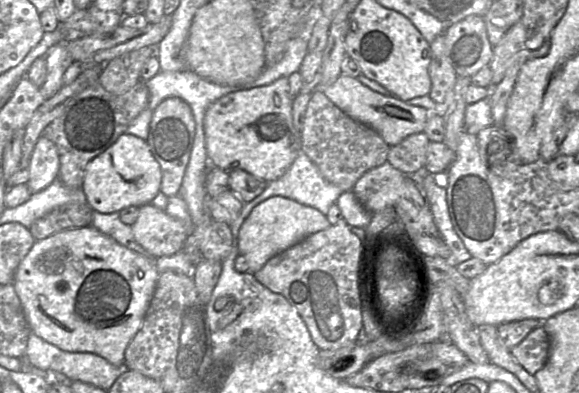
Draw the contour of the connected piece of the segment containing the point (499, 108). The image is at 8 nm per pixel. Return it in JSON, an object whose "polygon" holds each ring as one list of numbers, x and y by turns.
{"polygon":[[550,40,544,42,544,44,537,50,525,50,517,55,515,62,507,69,503,79,492,90,490,95,490,105,493,117,493,124,502,127,502,122,505,116,507,102,512,94,515,86,515,82,520,73,523,64,533,58,540,58,547,55,551,46]]}

